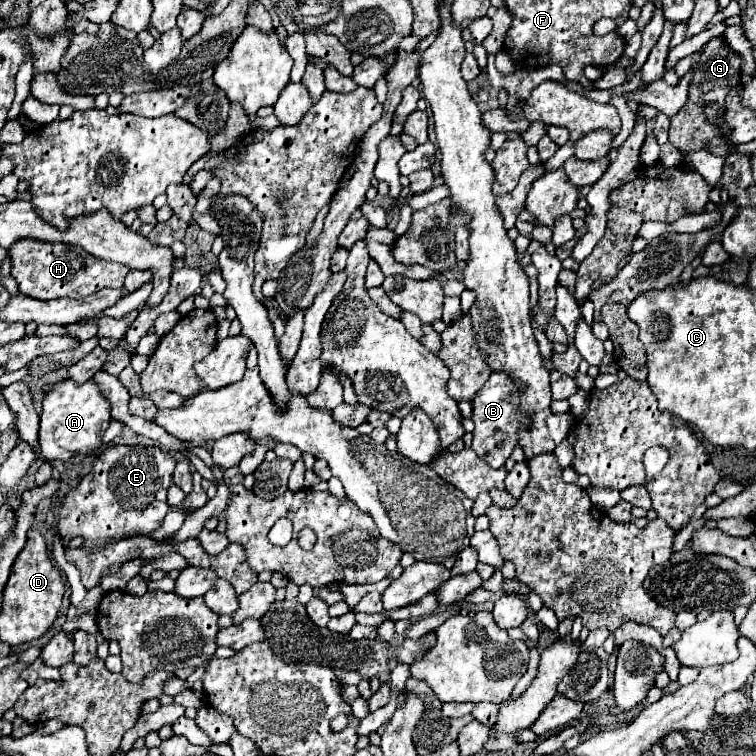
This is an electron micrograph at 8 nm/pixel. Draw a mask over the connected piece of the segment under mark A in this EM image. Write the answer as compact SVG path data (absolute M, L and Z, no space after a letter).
M71 379L59 381L47 391L43 399L41 425L39 425L39 449L49 461L67 461L73 455L93 453L103 443L103 433L109 427L111 413L109 403L97 389L95 381L75 385Z

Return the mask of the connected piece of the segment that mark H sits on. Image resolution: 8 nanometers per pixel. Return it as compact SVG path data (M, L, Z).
M35 239L17 241L11 249L11 277L17 281L23 295L35 299L85 299L87 295L103 287L123 287L123 279L129 273L127 265L103 261L87 253L81 247L67 243L43 243Z

